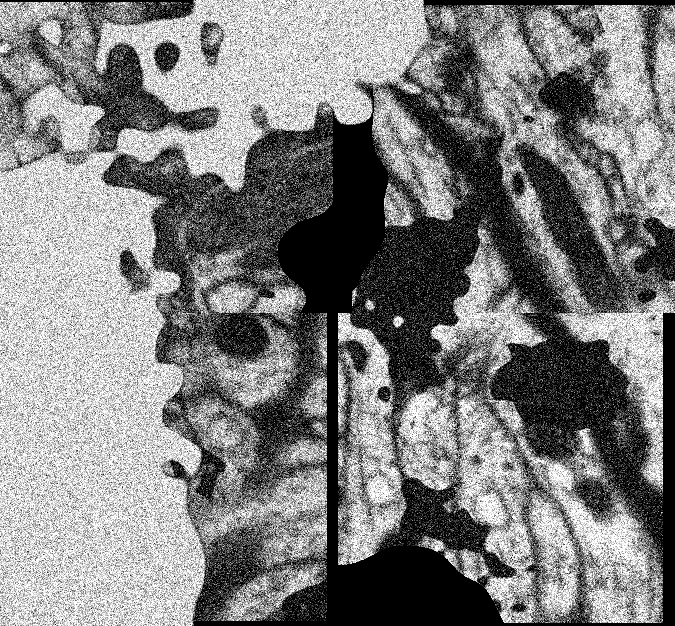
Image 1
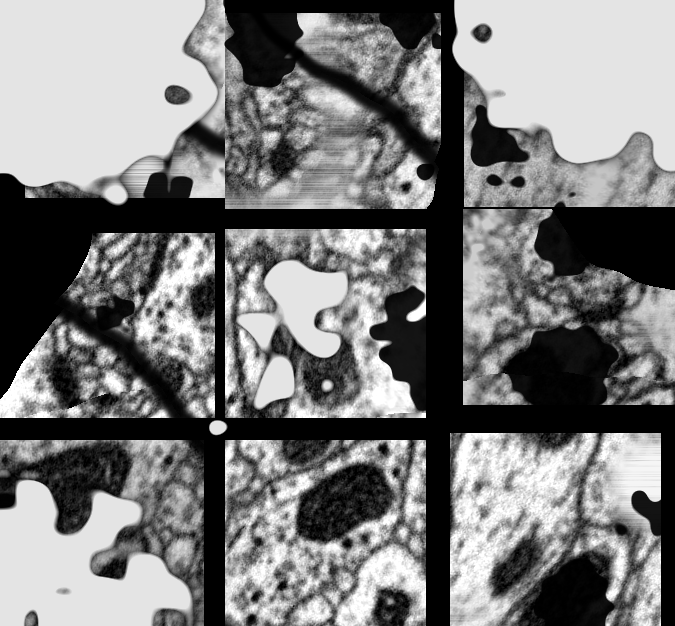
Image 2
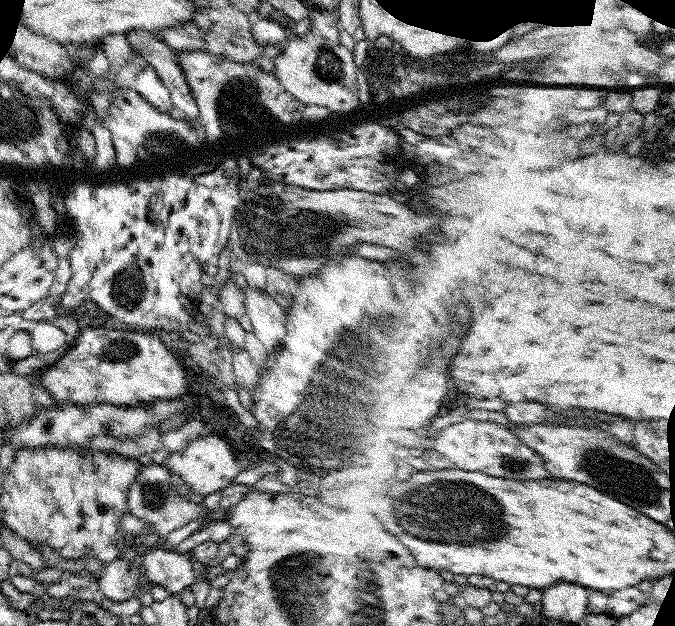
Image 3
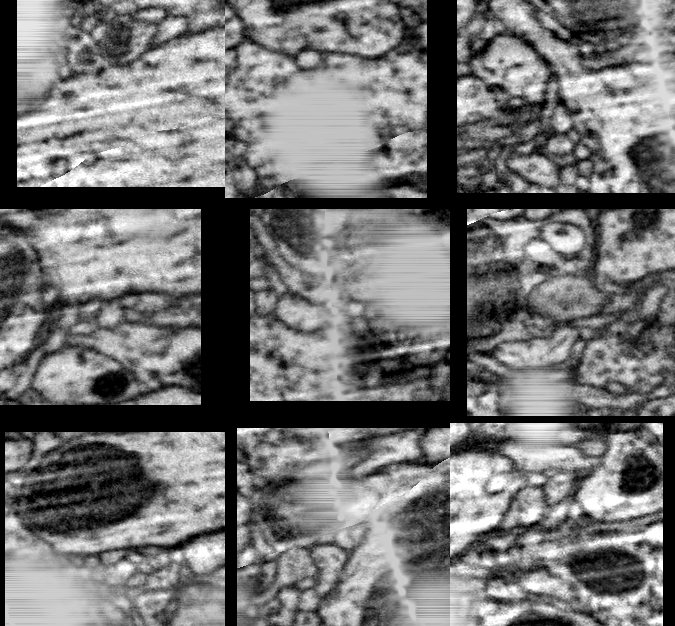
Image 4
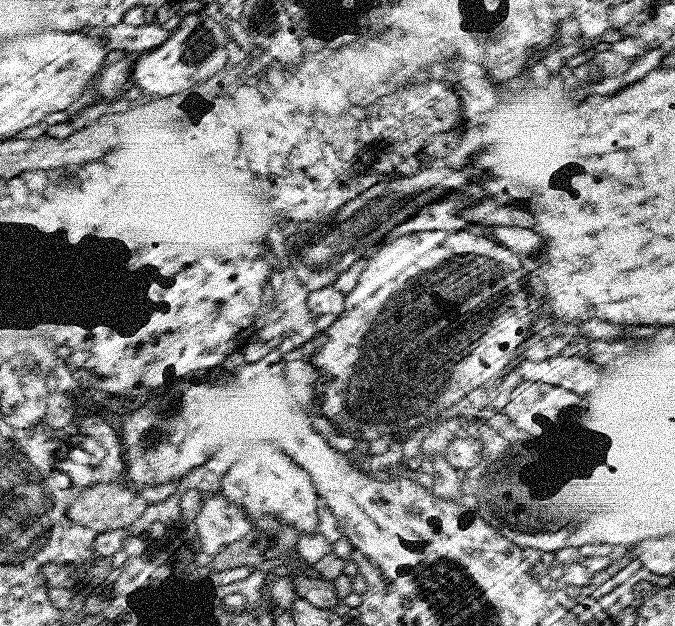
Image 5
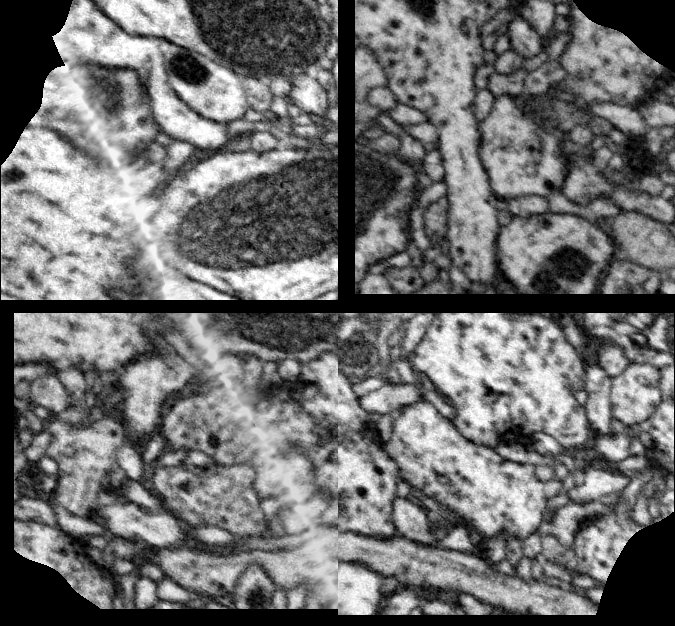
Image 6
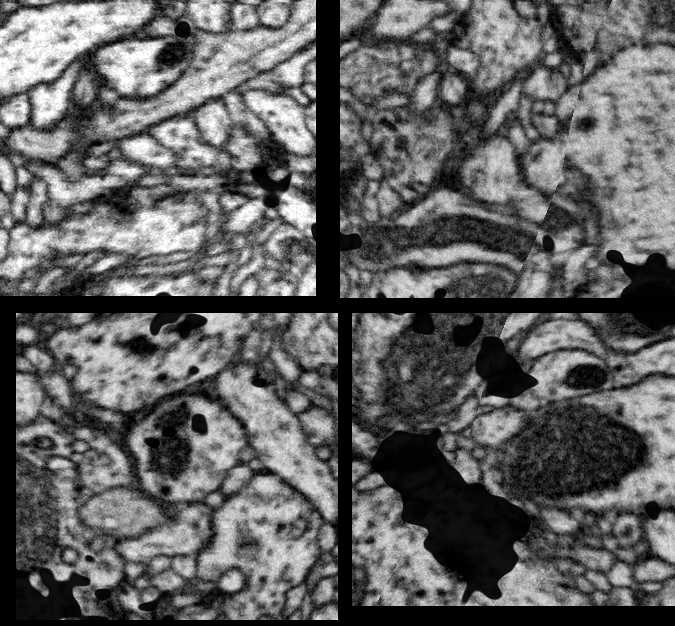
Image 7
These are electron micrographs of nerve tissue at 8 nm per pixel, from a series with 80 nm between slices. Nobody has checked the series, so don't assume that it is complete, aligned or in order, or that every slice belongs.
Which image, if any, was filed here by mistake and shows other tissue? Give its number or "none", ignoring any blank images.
1

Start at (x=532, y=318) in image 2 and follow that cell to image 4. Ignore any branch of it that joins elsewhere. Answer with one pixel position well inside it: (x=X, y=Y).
(x=231, y=30)

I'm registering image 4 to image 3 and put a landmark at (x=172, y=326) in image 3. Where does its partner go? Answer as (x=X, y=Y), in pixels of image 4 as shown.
(x=417, y=171)

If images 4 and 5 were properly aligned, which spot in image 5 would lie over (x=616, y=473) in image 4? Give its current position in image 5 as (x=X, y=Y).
(x=179, y=42)

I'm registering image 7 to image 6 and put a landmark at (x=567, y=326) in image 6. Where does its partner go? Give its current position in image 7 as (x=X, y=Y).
(x=114, y=418)

